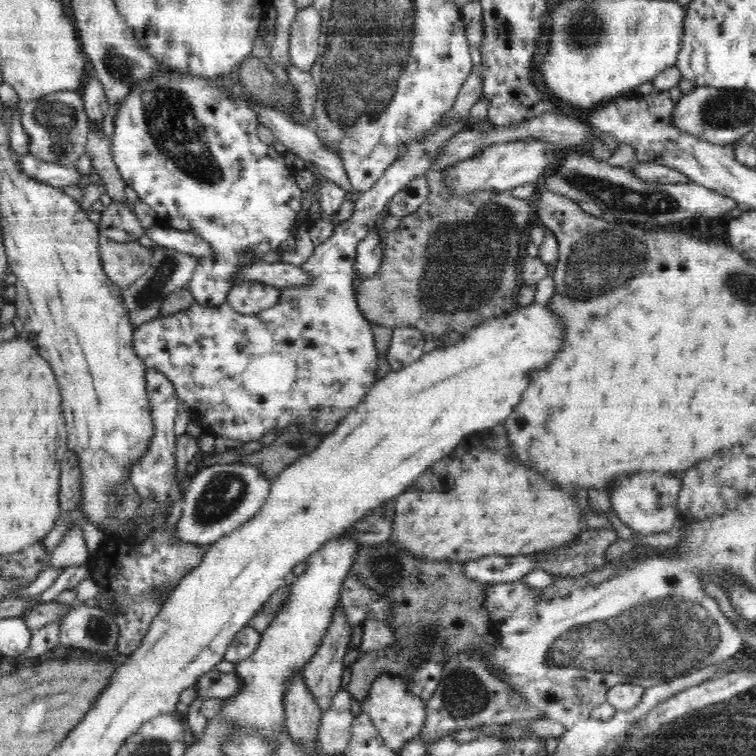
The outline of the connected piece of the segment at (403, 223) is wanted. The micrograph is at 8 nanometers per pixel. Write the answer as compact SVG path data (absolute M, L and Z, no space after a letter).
M442 168L442 170L434 169L426 172L424 176L428 179L428 188L430 189L426 202L422 204L417 212L400 220L399 226L395 230L390 232L382 230L384 258L382 258L382 264L380 264L380 270L378 270L378 274L361 281L360 285L356 286L355 289L355 302L358 303L359 312L370 323L388 326L388 328L415 328L415 330L420 330L424 333L428 332L439 337L444 337L446 332L452 330L460 333L463 337L472 327L484 321L508 314L518 306L516 302L516 288L518 288L518 286L516 287L516 276L518 276L518 270L516 268L518 268L520 250L524 245L521 239L527 235L529 228L534 223L534 217L532 217L532 211L530 211L532 206L530 206L529 199L520 200L512 196L511 191L483 191L469 196L454 195L454 192L451 192L445 186L445 183L442 183L442 176L445 170L446 168Z

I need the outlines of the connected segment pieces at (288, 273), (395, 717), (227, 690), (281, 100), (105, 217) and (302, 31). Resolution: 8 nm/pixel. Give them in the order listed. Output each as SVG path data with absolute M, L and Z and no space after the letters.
M278 261L270 264L252 264L252 266L242 268L242 271L234 276L234 284L238 286L244 281L266 283L282 289L286 287L305 287L311 283L311 276L303 270L302 266Z
M392 674L377 676L373 682L371 699L362 702L361 708L375 724L386 746L395 752L398 752L414 736L420 734L426 723L426 701L422 700L422 697L410 693L409 685L404 684L402 679L395 678L395 675Z
M216 668L202 675L195 684L198 696L204 701L209 698L228 698L238 694L241 682L234 673L222 673Z
M248 54L240 64L238 80L249 90L251 98L261 105L282 111L282 108L300 108L296 99L294 83L279 82L264 64L264 57L257 58Z
M112 200L108 208L104 208L102 218L97 223L99 232L112 242L136 242L144 236L146 229L138 221L134 210L123 202Z
M314 6L300 9L291 24L289 59L292 67L310 72L319 58L321 16Z

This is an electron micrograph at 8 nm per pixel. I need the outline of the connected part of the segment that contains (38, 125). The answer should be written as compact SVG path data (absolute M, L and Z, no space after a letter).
M60 90L38 100L20 102L18 107L23 129L30 138L28 152L38 160L73 166L86 152L88 115L80 94L76 94L73 90Z

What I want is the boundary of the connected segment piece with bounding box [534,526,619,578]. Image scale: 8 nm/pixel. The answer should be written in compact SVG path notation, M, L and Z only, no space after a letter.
M610 528L582 530L570 544L542 552L534 552L540 557L538 568L562 578L576 578L580 574L600 570L605 567L606 550L617 542L616 529Z

